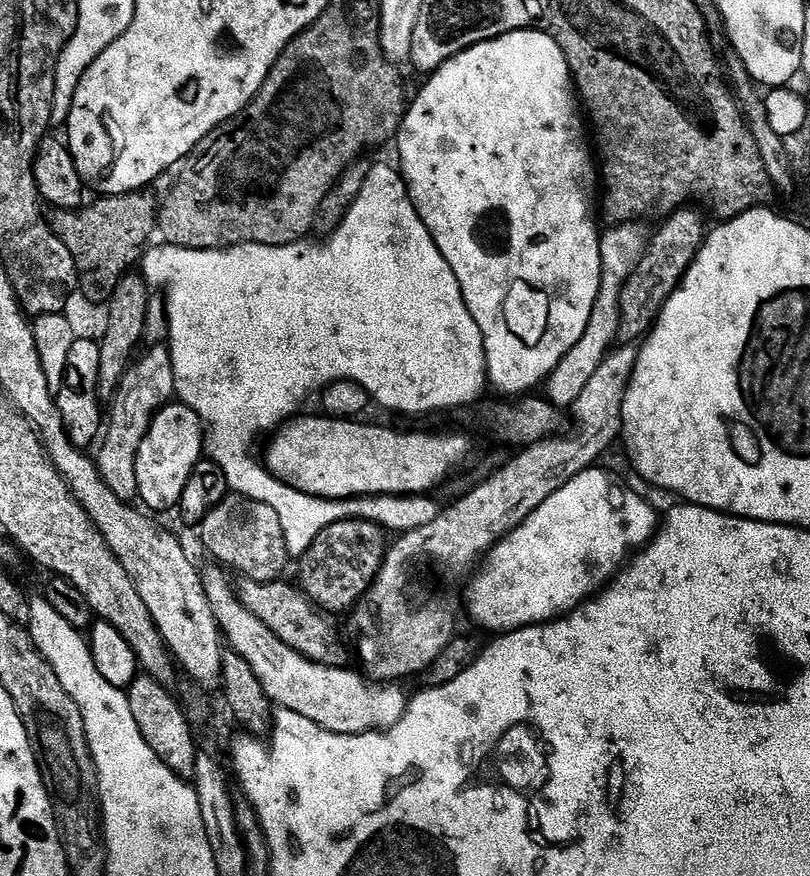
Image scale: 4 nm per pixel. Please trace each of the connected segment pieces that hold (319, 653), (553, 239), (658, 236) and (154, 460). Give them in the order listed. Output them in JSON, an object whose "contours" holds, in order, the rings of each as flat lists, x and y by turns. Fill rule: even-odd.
{"contours":[[[241,579,239,583,235,585,235,590,246,610,250,610,254,618,261,620,270,630,274,630,274,634,278,634,278,638,296,653,320,664,341,667,345,663,344,650,338,643,336,628,331,621,333,619,317,608,299,587,294,584,292,586,283,579,270,582]],[[530,27,502,34,490,42,470,46,462,50,462,54,447,60,425,79,428,81,421,86,420,93,411,97,394,141,395,147,400,147,398,171,404,178,404,185,408,187,414,210,418,210,418,218,422,218,426,230,430,230,438,250,442,250,442,258,450,262,450,270,454,270,454,278,458,278,466,310,470,310,470,318,474,318,474,322,478,322,478,330,482,330,489,385,502,394,510,395,507,396,510,398,536,390,539,384,541,387,558,362,562,362,562,358,566,358,566,354,578,346,578,338,582,338,582,334,586,334,586,326,590,326,590,314,594,310,594,302,598,302,598,290,602,282,602,228,596,225,598,164,594,159,590,132,578,103,572,71,558,42,552,37,551,31,536,31,535,27]],[[692,206,677,208,671,216,661,223,664,225,656,233,651,233,648,247,644,249,634,274,630,274,630,278,626,278,620,295,620,325,616,334,617,341,620,344,631,344,647,337,648,333,652,331,652,327,656,324,656,319,662,314,666,302,678,291,680,283,684,281,684,275,690,270,690,266,696,260,697,254,700,253,700,248,706,239,703,216,705,213,703,211,700,211,701,213,695,212,694,209,695,207]],[[179,402,167,404,165,408,157,412,156,417,152,420,150,430,146,438,142,438,142,446,138,450,138,500,145,509,156,512,168,512,177,507,182,498,182,490,186,490,186,482,190,482,192,471,197,462,205,455,206,452,206,429,204,421,190,406]]]}

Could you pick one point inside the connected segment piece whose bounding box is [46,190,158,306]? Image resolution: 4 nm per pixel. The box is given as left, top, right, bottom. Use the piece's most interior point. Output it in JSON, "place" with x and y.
{"place":[106,241]}

